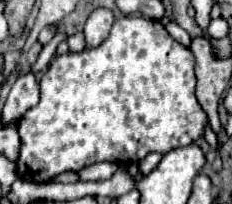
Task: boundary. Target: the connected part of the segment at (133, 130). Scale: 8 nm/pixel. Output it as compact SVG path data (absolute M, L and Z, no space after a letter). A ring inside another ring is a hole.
M123 16L115 20L109 38L99 48L85 48L79 54L55 56L39 80L41 100L17 124L21 134L21 156L17 174L31 182L49 182L61 172L81 170L95 162L139 162L149 152L167 154L203 136L207 114L195 98L193 52L175 42L159 20Z

